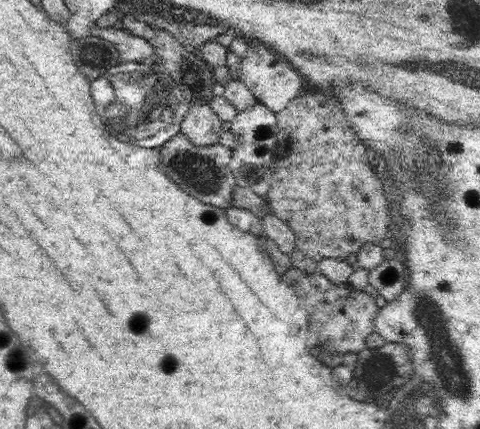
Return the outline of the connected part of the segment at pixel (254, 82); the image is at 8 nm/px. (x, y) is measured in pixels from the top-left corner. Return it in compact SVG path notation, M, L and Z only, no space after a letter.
M247 40L247 52L238 66L240 75L238 81L242 81L249 90L256 96L258 102L262 102L275 114L290 105L290 101L302 91L304 79L299 73L284 59L277 57L262 43Z

